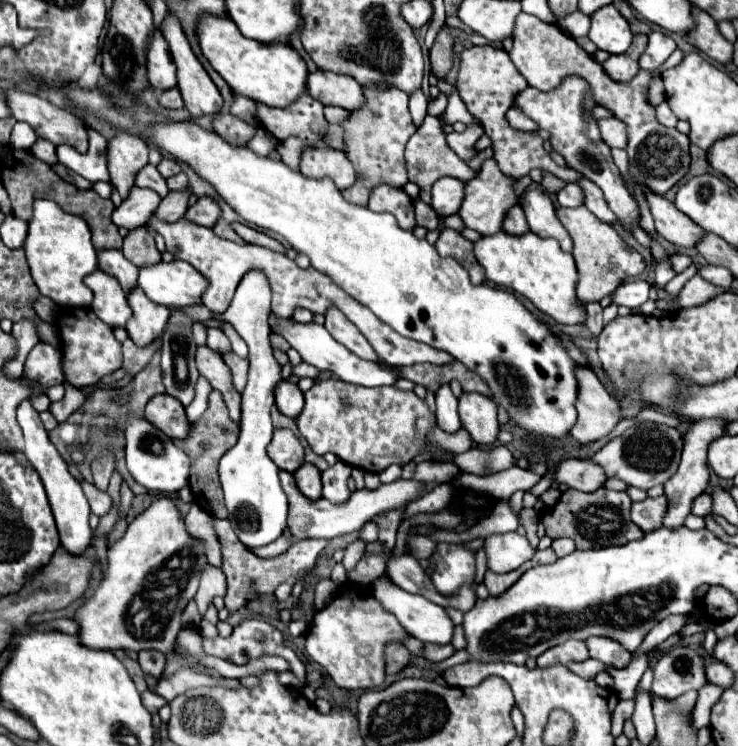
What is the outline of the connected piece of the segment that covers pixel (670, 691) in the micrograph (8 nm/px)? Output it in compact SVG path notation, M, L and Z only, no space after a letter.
M675 646L663 652L653 670L655 682L651 692L663 698L677 698L687 690L699 690L707 684L705 660L689 646Z

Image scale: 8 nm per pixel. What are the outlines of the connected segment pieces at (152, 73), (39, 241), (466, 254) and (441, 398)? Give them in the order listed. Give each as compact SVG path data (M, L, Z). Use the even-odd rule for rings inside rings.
M155 30L151 36L151 44L149 44L149 52L147 52L147 76L155 90L165 92L165 90L171 90L177 86L175 64L171 60L167 42L159 30Z
M37 200L29 222L29 234L23 244L31 276L39 292L59 306L87 308L93 302L93 292L83 284L83 278L99 268L97 252L91 244L91 230L79 216L63 212L51 200Z
M449 228L441 230L435 248L441 256L455 258L469 272L473 284L481 284L485 280L485 272L473 254L473 242L467 240L461 232L455 232Z
M449 384L439 386L435 394L437 426L445 432L455 432L461 428L458 414L458 400L451 392Z

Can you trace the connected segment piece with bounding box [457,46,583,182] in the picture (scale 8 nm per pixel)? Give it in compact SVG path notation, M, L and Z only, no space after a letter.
M473 46L473 48L461 52L461 66L459 66L459 80L457 80L459 96L467 104L467 110L475 118L479 118L481 126L485 128L485 134L491 138L495 160L497 160L499 168L503 170L503 174L509 174L513 178L523 178L533 168L539 168L539 170L555 174L557 178L561 178L565 182L577 182L577 178L583 178L583 174L573 168L557 166L551 160L551 156L545 154L543 140L537 134L519 132L507 124L505 112L511 108L513 94L517 94L517 90L523 90L525 86L529 86L527 80L517 70L517 66L511 62L509 54L503 48Z

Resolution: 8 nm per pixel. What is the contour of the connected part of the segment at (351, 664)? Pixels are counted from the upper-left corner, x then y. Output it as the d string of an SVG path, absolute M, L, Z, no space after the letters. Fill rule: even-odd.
M339 586L339 590L333 596L333 602L329 602L323 610L315 612L313 624L311 624L309 634L307 634L305 650L317 664L321 664L325 668L325 672L333 678L333 682L339 688L345 688L345 690L371 690L371 688L379 688L385 680L385 660L383 660L385 642L389 642L389 640L399 642L405 636L407 636L407 632L399 626L395 616L385 612L381 608L381 604L375 602L375 598L371 594L359 592L353 586Z

